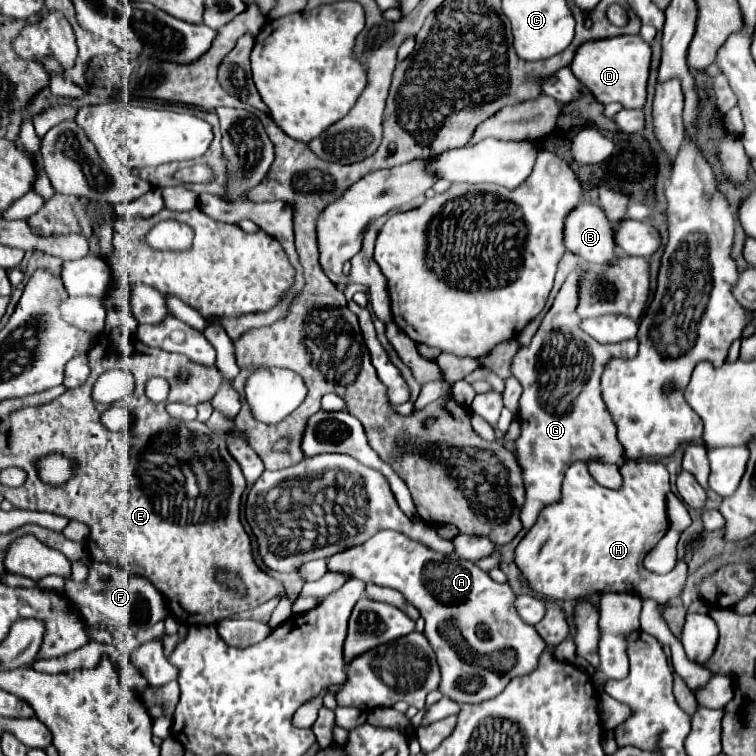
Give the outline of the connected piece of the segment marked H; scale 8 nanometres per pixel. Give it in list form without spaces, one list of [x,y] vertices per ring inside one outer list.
[[[657,460],[628,461],[619,467],[623,478],[621,490],[611,490],[597,484],[587,472],[585,462],[575,462],[565,472],[563,480],[563,498],[557,504],[545,506],[539,512],[535,526],[523,536],[515,548],[515,564],[529,580],[531,588],[539,594],[545,594],[555,600],[579,600],[593,598],[607,592],[635,594],[641,600],[655,600],[659,606],[665,606],[669,600],[683,594],[687,582],[687,562],[679,560],[675,570],[665,576],[651,574],[643,570],[643,556],[665,536],[669,522],[665,514],[665,494],[669,492],[669,472],[665,464]]]

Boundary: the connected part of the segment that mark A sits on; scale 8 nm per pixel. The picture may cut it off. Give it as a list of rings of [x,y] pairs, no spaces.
[[[381,530],[379,534],[375,534],[375,538],[369,538],[365,544],[353,546],[327,558],[327,566],[329,570],[345,572],[351,578],[359,578],[363,582],[395,588],[405,596],[409,604],[413,604],[421,612],[421,618],[425,620],[423,634],[429,640],[441,670],[439,692],[457,704],[479,704],[487,698],[497,696],[513,678],[533,672],[541,652],[545,650],[543,640],[539,638],[535,628],[525,624],[517,616],[513,608],[515,592],[509,584],[499,584],[491,580],[489,574],[479,570],[475,562],[467,562],[455,556],[451,558],[441,552],[429,550],[427,546],[395,530]]]

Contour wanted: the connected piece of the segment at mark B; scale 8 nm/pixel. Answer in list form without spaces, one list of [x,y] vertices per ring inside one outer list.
[[[591,202],[577,204],[565,218],[565,248],[583,262],[607,266],[615,258],[611,222],[603,210]]]

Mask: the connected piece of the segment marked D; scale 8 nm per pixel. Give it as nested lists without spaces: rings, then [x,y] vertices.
[[[615,36],[581,44],[569,68],[595,98],[601,98],[597,102],[619,102],[623,108],[643,108],[647,94],[645,86],[649,76],[649,62],[651,48],[641,36]]]

